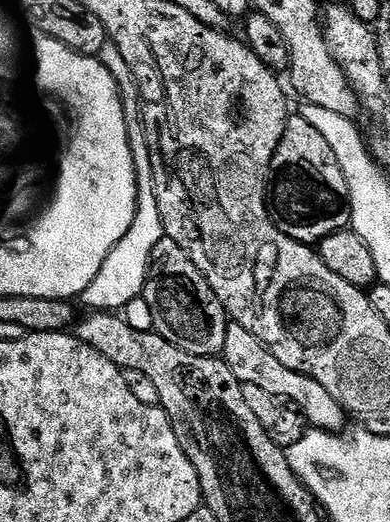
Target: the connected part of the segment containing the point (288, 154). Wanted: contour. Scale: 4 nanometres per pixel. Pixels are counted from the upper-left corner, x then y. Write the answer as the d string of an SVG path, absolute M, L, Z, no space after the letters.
M299 116L290 117L269 165L267 182L269 178L272 225L291 240L320 244L327 236L350 225L346 207L337 206L337 194L325 179L324 166L330 165L332 157L331 148L327 140L323 140L319 128L311 128L311 124Z

